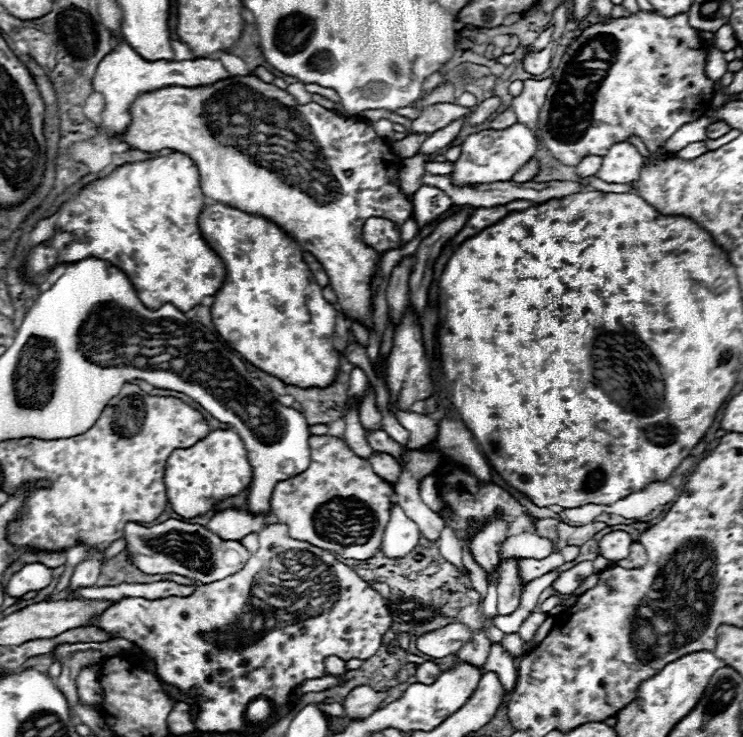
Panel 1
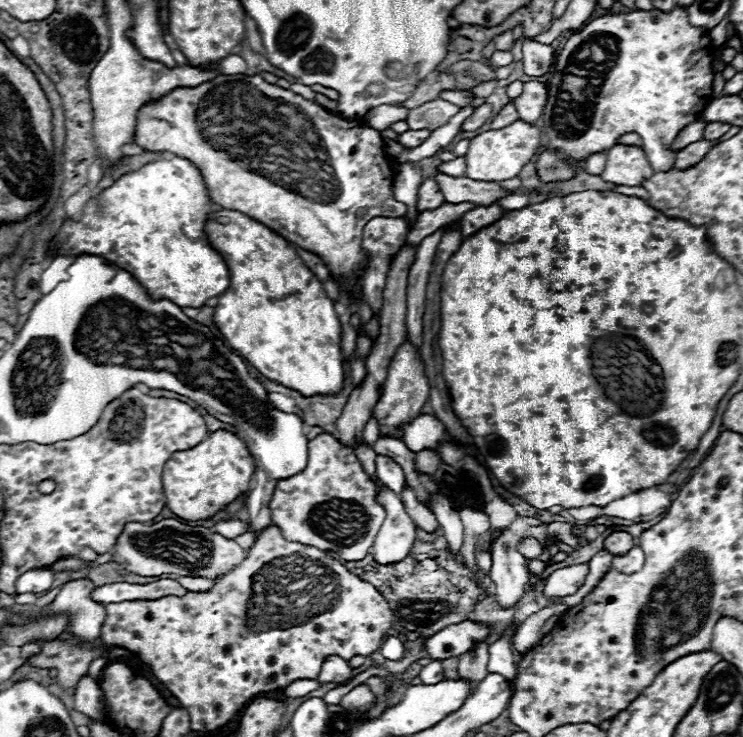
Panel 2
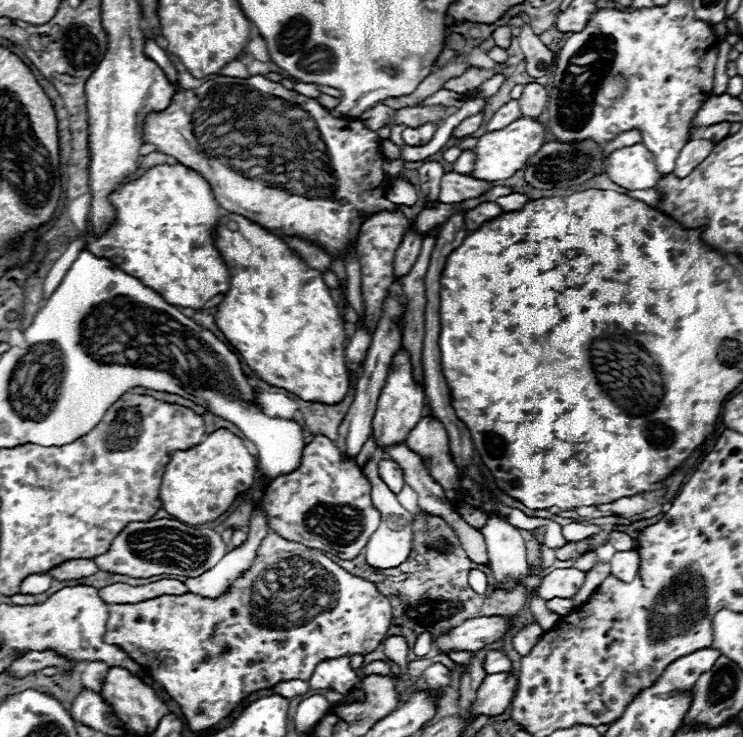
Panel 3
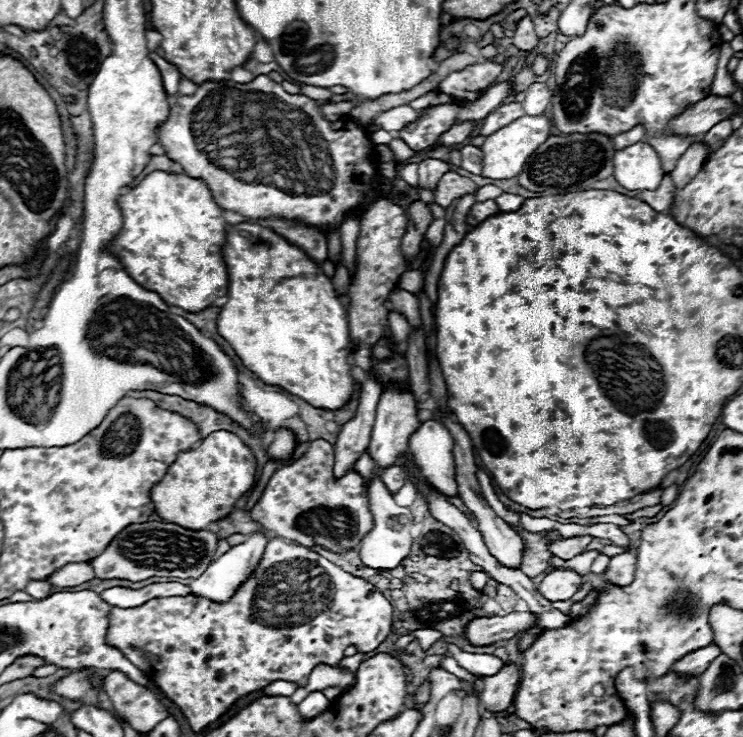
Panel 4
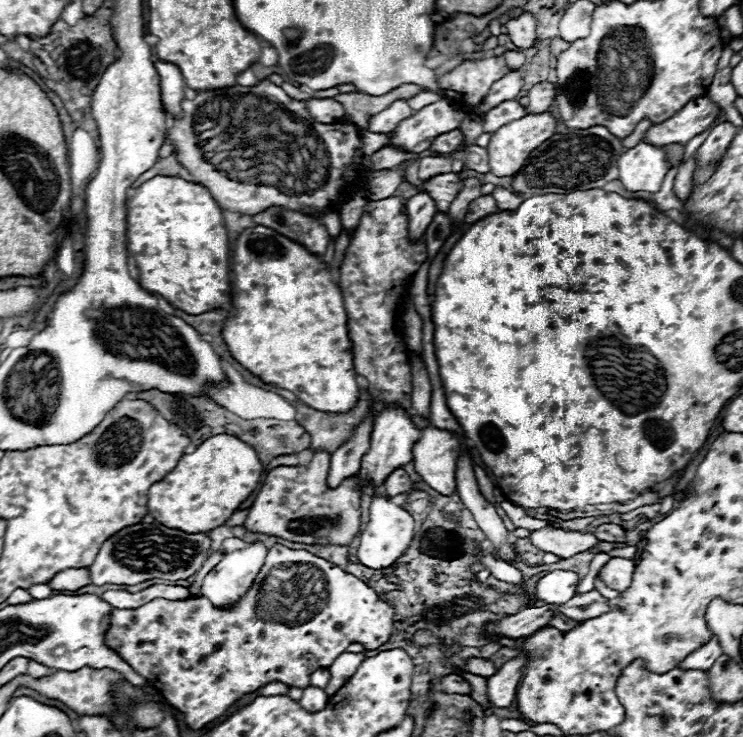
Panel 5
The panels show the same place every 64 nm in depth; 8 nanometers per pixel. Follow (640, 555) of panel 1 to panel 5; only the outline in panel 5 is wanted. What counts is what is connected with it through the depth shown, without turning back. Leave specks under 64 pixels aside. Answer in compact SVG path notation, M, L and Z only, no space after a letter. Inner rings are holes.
M612 558L602 568L602 572L598 576L612 590L626 590L632 582L632 574L634 574L634 560L632 558Z

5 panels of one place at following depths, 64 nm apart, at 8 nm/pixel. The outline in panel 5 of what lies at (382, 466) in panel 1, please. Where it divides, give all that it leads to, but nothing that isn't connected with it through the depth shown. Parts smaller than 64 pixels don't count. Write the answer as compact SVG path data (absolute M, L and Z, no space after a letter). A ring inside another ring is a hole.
M402 468L394 470L394 472L384 480L384 492L386 492L388 496L402 494L402 492L406 492L408 488L412 488L412 482L410 482L408 474L406 474Z

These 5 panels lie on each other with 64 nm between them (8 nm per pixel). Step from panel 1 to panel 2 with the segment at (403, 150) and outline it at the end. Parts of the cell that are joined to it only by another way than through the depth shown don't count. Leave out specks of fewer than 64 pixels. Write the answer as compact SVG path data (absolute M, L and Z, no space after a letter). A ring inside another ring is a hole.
M408 130L404 134L400 134L398 144L402 144L404 148L416 148L420 146L420 142L424 142L430 136L430 130Z

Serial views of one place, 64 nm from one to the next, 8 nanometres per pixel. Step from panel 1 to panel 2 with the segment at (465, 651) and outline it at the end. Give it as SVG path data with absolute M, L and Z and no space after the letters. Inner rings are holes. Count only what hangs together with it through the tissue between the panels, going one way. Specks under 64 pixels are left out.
M478 642L472 650L458 656L458 672L460 676L470 676L474 684L478 684L486 674L486 662L488 662L488 642Z

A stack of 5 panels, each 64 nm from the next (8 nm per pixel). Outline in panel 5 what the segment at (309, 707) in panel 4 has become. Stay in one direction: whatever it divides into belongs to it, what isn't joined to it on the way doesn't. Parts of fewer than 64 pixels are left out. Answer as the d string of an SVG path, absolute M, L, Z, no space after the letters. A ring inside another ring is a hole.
M308 686L308 688L304 688L304 694L302 694L302 698L298 702L300 702L300 706L304 710L318 712L318 710L324 710L324 706L328 704L328 696L324 694L324 690Z

